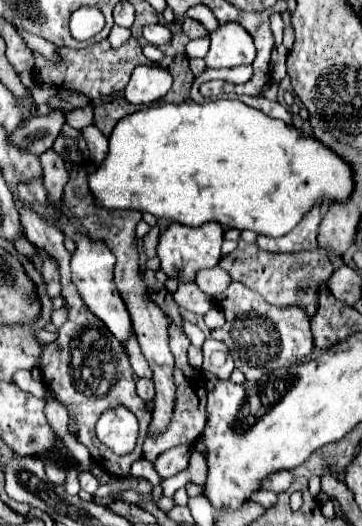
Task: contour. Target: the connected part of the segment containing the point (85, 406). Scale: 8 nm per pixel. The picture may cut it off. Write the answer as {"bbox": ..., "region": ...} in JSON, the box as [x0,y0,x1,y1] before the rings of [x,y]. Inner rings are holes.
{"bbox":[17,206,151,474],"region":[[[17,206],[17,210],[21,214],[21,224],[25,228],[27,240],[35,248],[43,250],[47,256],[51,256],[59,262],[61,298],[69,312],[67,322],[57,330],[55,342],[45,344],[41,350],[39,370],[41,370],[43,382],[45,382],[47,390],[67,408],[69,416],[75,418],[75,422],[77,422],[75,438],[89,448],[89,454],[95,460],[95,464],[109,470],[109,474],[127,474],[131,464],[143,456],[142,446],[147,436],[149,422],[151,422],[151,414],[147,412],[145,402],[141,398],[137,398],[137,392],[135,392],[137,376],[129,364],[129,356],[127,356],[123,344],[109,332],[109,328],[105,328],[105,324],[85,306],[75,284],[71,282],[71,270],[69,270],[71,254],[63,246],[61,232],[45,226],[45,220],[41,220],[41,216],[37,216],[35,212],[25,212],[25,208],[21,208],[21,206]],[[115,404],[125,404],[137,416],[139,423],[137,446],[133,452],[129,452],[125,456],[117,456],[117,454],[109,452],[109,448],[103,446],[99,442],[99,438],[95,436],[95,424],[97,424],[99,416]]]}

